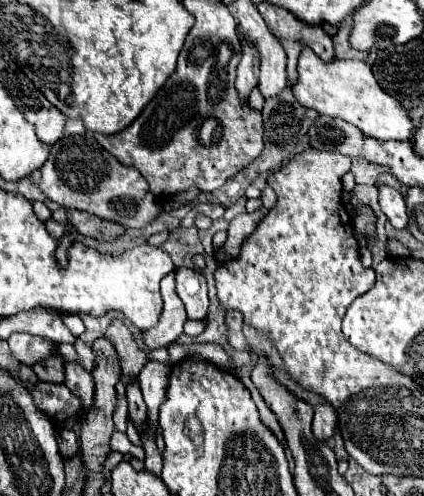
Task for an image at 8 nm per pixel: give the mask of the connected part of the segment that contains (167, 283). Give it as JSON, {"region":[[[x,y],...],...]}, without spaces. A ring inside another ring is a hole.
{"region":[[[173,273],[167,275],[161,281],[161,293],[163,293],[165,307],[163,307],[163,313],[159,317],[159,323],[155,327],[151,327],[151,329],[145,329],[143,335],[141,335],[141,341],[149,349],[167,347],[169,343],[177,341],[177,337],[183,333],[183,323],[187,319],[185,305],[175,293],[175,277],[173,277]]]}

